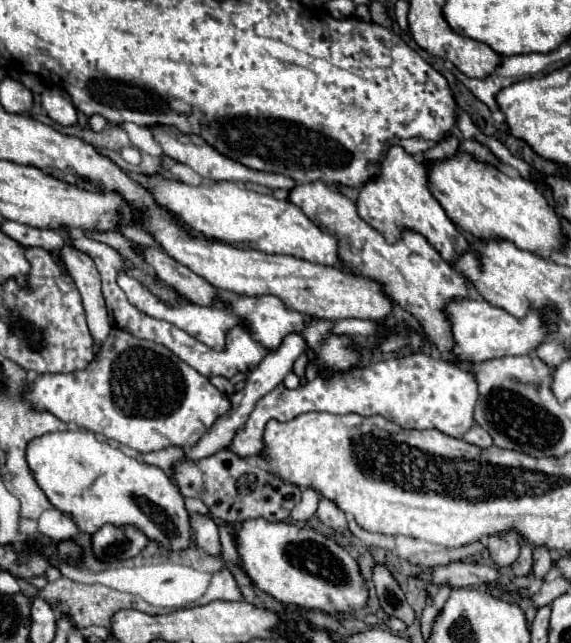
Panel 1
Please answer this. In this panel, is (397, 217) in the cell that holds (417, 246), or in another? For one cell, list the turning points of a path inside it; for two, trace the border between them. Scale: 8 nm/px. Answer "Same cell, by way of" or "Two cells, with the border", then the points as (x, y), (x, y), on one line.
Two cells, with the border (372, 227), (382, 233), (389, 242), (399, 240), (399, 238), (402, 238), (404, 231), (407, 230), (420, 233), (440, 253), (442, 259)

